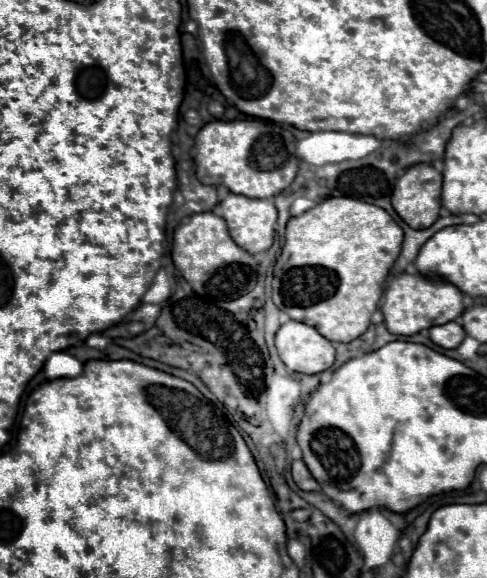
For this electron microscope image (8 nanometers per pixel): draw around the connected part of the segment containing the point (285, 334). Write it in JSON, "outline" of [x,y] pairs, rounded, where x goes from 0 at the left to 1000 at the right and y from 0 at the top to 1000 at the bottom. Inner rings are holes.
{"outline":[[[624,557],[579,561],[567,574],[567,602],[575,623],[604,644],[653,647],[686,630],[686,595]]]}

